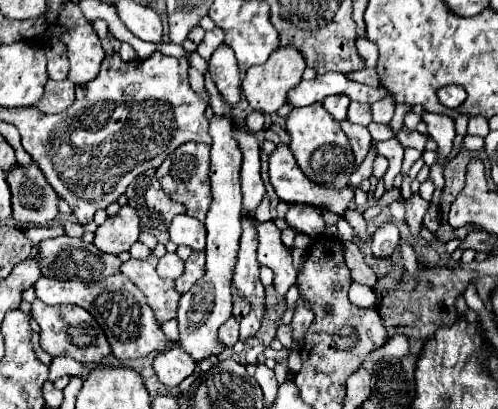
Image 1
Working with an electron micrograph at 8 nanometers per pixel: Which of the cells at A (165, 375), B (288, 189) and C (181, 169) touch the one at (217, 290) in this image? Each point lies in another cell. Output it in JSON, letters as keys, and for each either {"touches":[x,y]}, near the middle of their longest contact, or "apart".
{"A":{"touches":[187,353]},"B":"apart","C":{"touches":[210,184]}}

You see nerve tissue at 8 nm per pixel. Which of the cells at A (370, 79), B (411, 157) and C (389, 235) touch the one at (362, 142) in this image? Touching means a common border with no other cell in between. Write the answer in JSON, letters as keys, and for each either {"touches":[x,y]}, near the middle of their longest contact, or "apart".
{"A":"apart","B":"apart","C":"apart"}

